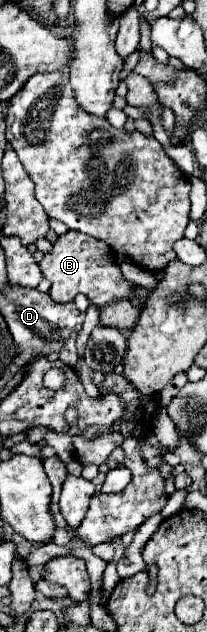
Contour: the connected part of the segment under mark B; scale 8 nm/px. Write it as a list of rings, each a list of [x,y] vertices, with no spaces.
[[[67,231],[65,235],[57,237],[51,253],[47,253],[39,265],[43,275],[53,283],[49,295],[56,303],[72,302],[76,295],[82,293],[87,295],[89,301],[95,301],[95,305],[105,307],[113,301],[129,299],[135,289],[135,285],[123,279],[123,273],[119,271],[119,265],[111,247],[79,231]]]

